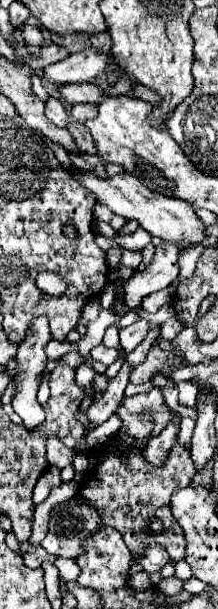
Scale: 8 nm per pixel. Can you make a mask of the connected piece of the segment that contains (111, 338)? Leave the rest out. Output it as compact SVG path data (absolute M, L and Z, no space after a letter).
M109 326L109 328L107 328L107 332L105 332L105 336L103 336L103 344L105 344L107 348L114 348L115 350L119 350L121 348L117 332L119 332L119 328L117 328L117 326Z

